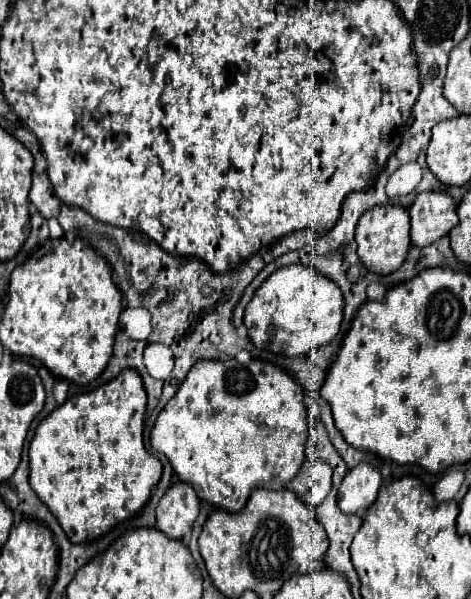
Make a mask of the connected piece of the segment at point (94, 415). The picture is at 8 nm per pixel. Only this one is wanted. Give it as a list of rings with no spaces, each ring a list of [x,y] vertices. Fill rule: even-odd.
[[[125,368],[111,382],[99,386],[89,394],[77,394],[63,406],[55,408],[39,426],[29,444],[29,482],[35,494],[49,506],[51,514],[61,522],[71,542],[87,542],[99,538],[115,524],[135,516],[147,504],[153,486],[161,478],[161,462],[145,450],[143,444],[143,416],[147,406],[147,392],[139,372]]]

